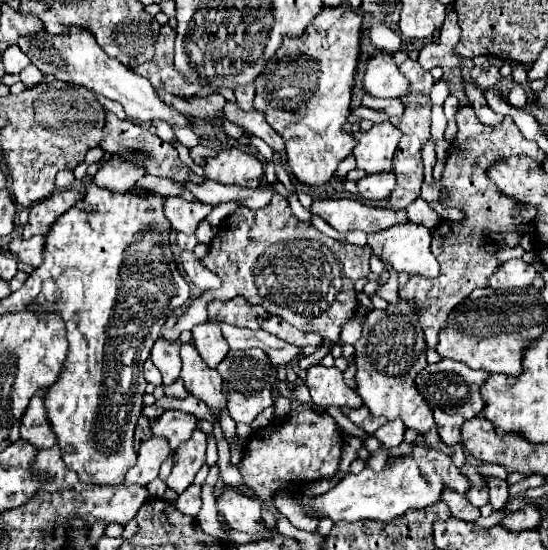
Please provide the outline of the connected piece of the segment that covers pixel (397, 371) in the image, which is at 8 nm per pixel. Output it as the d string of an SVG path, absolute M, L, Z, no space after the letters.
M401 300L397 306L389 304L387 310L371 310L367 314L363 334L355 344L355 380L357 394L373 416L401 418L405 428L417 430L419 436L425 436L435 426L431 408L415 388L415 376L425 368L425 362L425 336L409 302Z

